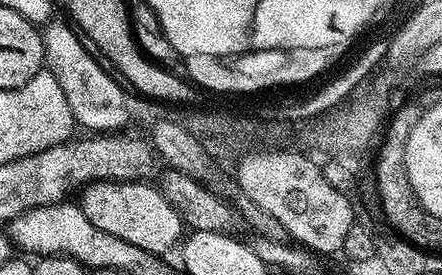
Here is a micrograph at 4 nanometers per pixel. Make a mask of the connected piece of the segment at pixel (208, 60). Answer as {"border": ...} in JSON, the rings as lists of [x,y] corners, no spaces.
{"border":[[[300,49],[294,53],[269,53],[267,50],[239,53],[236,57],[214,57],[213,55],[189,55],[185,58],[187,64],[186,76],[192,86],[200,90],[208,89],[211,95],[216,95],[220,89],[254,89],[256,94],[264,91],[279,91],[282,85],[306,86],[304,78],[309,75],[317,79],[317,69],[325,63],[325,51],[304,52]]]}

